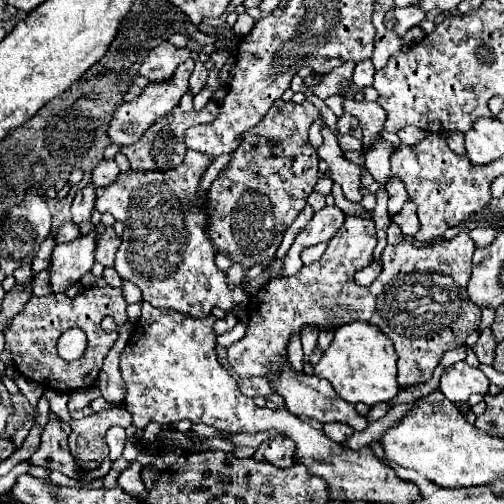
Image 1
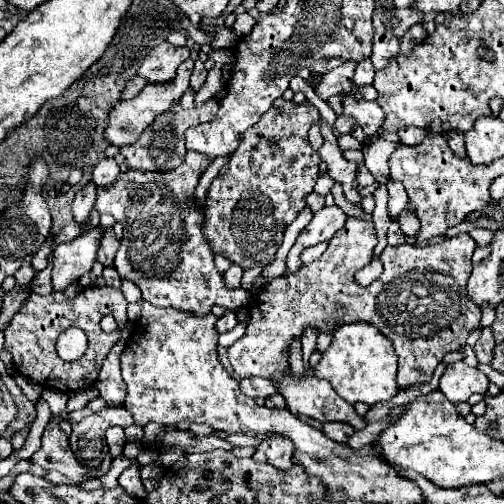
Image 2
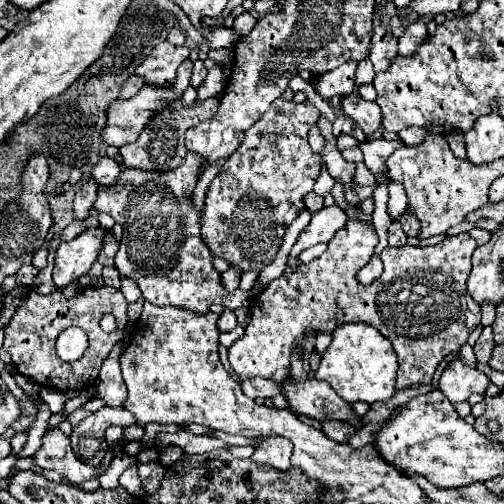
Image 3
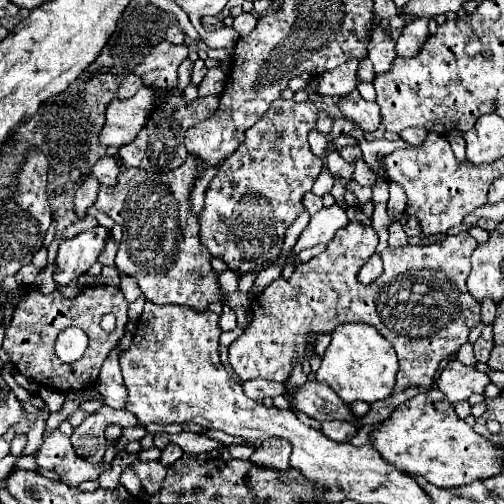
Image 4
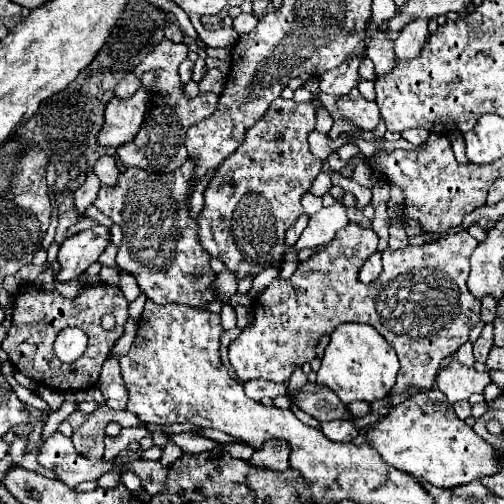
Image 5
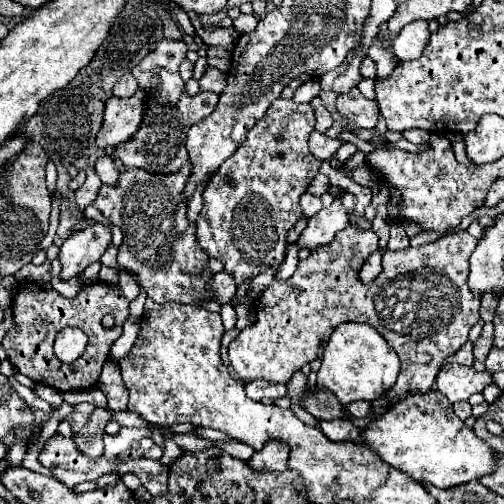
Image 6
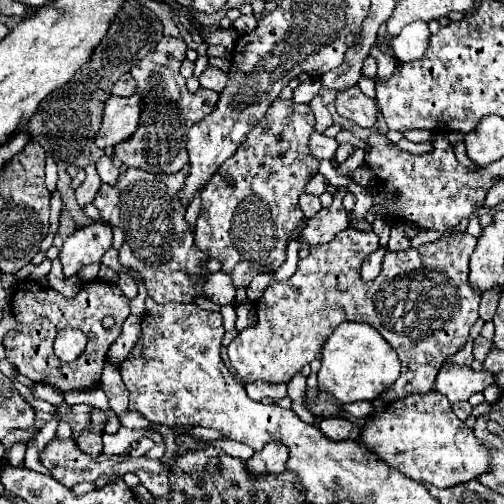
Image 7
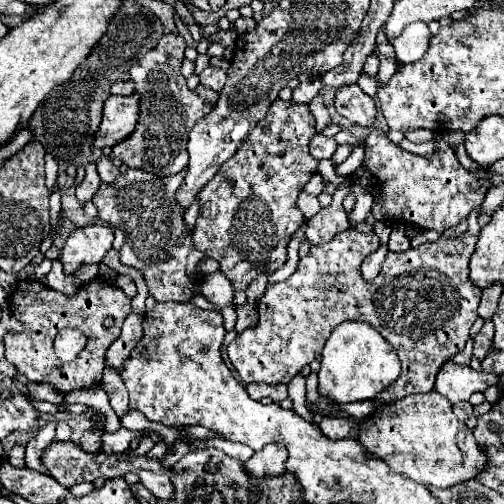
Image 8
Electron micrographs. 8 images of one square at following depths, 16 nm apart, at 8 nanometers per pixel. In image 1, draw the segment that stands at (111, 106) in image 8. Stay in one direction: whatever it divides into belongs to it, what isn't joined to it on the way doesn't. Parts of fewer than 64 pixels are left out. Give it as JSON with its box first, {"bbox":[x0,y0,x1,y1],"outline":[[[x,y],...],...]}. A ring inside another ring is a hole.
{"bbox":[108,58,194,146],"outline":[[[188,58],[184,64],[180,64],[180,66],[176,68],[172,80],[162,82],[162,84],[148,84],[148,86],[142,90],[142,94],[136,96],[132,102],[122,102],[122,104],[118,104],[118,106],[116,106],[116,112],[112,114],[112,124],[108,126],[108,138],[110,138],[110,142],[116,144],[116,146],[134,144],[134,142],[144,134],[144,130],[152,126],[152,122],[154,122],[158,116],[170,112],[170,110],[178,104],[178,100],[182,98],[182,94],[188,90],[188,78],[190,78],[192,70],[194,70],[194,60]]]}

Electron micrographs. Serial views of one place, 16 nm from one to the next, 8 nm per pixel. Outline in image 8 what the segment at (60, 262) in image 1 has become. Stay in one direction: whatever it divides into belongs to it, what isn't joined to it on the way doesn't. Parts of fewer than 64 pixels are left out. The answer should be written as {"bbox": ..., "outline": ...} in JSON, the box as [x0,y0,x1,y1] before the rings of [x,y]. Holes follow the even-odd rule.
{"bbox":[60,224,114,274],"outline":[[[90,224],[76,228],[62,252],[60,252],[60,262],[64,264],[66,274],[74,274],[82,264],[94,264],[102,262],[108,250],[112,250],[114,242],[114,230],[104,224]]]}

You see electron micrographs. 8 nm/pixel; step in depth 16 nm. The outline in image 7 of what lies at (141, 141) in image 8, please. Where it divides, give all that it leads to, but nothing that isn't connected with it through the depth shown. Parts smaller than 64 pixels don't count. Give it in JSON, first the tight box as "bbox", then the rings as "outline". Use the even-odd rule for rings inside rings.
{"bbox":[114,36,218,174],"outline":[[[164,36],[158,46],[130,70],[136,80],[136,90],[144,96],[144,112],[140,114],[140,128],[136,128],[132,140],[124,140],[124,144],[116,144],[114,148],[114,156],[122,160],[122,164],[142,168],[152,174],[176,174],[188,164],[188,128],[214,110],[218,94],[206,88],[198,88],[198,92],[190,92],[186,88],[186,80],[178,70],[184,60],[184,52],[186,42],[182,36]]]}

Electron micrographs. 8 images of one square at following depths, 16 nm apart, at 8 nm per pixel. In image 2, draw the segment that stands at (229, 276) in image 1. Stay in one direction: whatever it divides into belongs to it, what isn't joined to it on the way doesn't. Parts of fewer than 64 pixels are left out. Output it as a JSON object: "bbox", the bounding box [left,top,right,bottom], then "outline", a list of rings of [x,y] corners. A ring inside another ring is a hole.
{"bbox":[224,266,244,290],"outline":[[[230,266],[228,272],[224,272],[224,284],[228,290],[234,290],[240,286],[240,280],[242,280],[242,274],[244,270],[242,268],[236,268],[236,266]]]}

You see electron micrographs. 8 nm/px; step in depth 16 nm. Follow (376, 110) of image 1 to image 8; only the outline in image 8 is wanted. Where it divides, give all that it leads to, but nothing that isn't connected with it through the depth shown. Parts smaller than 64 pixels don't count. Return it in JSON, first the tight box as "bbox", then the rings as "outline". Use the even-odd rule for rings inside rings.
{"bbox":[334,84,376,126],"outline":[[[346,84],[346,86],[338,88],[334,106],[340,116],[348,118],[354,124],[360,124],[360,126],[374,124],[376,104],[366,92],[362,92],[362,88],[358,84]]]}

